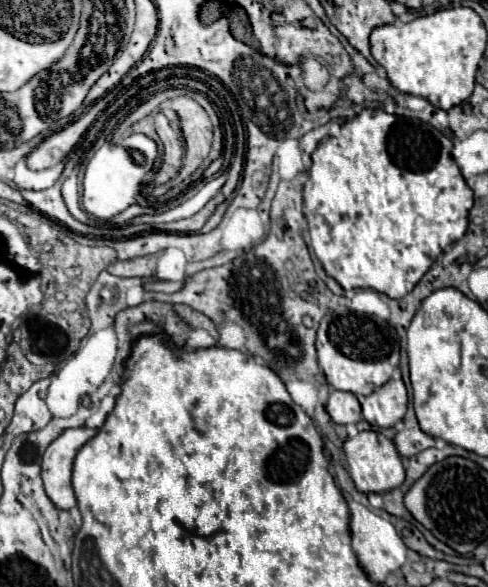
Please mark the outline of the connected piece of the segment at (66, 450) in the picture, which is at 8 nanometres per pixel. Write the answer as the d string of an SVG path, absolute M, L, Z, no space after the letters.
M89 428L65 430L45 450L41 478L43 478L43 486L45 486L49 500L59 510L71 510L77 506L73 486L71 486L71 468L73 468L73 460L77 456L79 448L87 440L91 440L95 436L95 432L97 430L89 430Z

